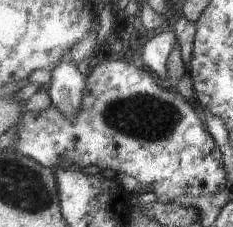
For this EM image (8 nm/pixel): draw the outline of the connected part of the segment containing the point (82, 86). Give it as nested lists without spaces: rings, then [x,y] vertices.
[[[64,59],[52,73],[49,93],[53,105],[64,111],[66,118],[76,118],[82,110],[82,99],[86,90],[86,68]]]

